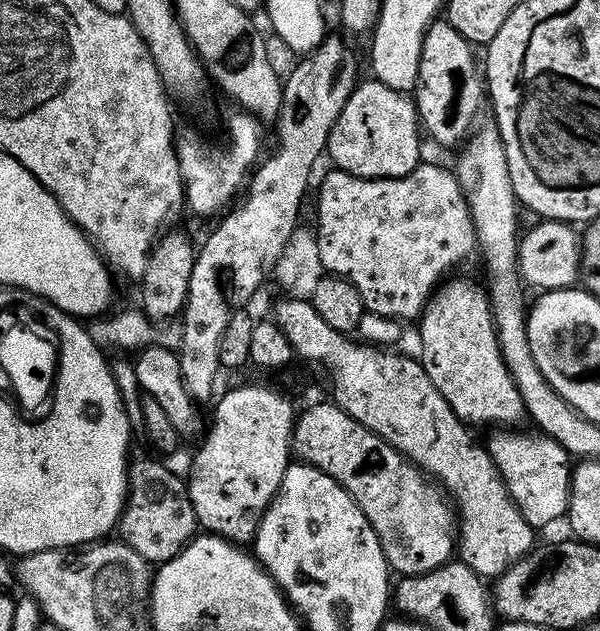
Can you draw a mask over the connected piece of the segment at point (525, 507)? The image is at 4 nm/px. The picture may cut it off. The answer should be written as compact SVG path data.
M494 430L490 441L485 441L484 447L490 453L492 462L498 467L498 473L506 483L508 494L514 500L514 505L520 510L520 514L530 523L530 527L541 530L545 524L558 520L567 515L570 507L570 473L572 471L572 457L569 452L560 446L550 436L544 436L537 430L530 432L518 432L522 430Z

